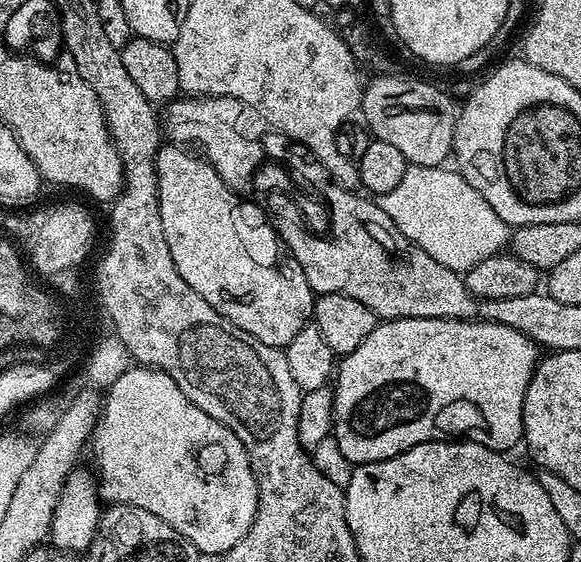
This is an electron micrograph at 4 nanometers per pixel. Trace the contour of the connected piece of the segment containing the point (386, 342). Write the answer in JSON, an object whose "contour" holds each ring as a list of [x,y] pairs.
{"contour":[[[399,318],[398,320],[381,320],[355,346],[353,352],[348,352],[336,365],[335,383],[333,390],[333,430],[332,439],[343,450],[343,458],[347,458],[354,464],[370,464],[387,458],[395,458],[395,454],[403,454],[411,450],[411,446],[419,446],[428,440],[443,440],[446,438],[464,438],[473,440],[476,444],[487,446],[491,450],[505,454],[516,444],[520,445],[523,440],[521,415],[523,414],[523,398],[527,394],[527,386],[533,377],[533,371],[537,369],[539,359],[538,345],[534,344],[527,334],[519,330],[511,330],[511,326],[503,326],[499,322],[490,320],[444,320],[443,318]]]}

